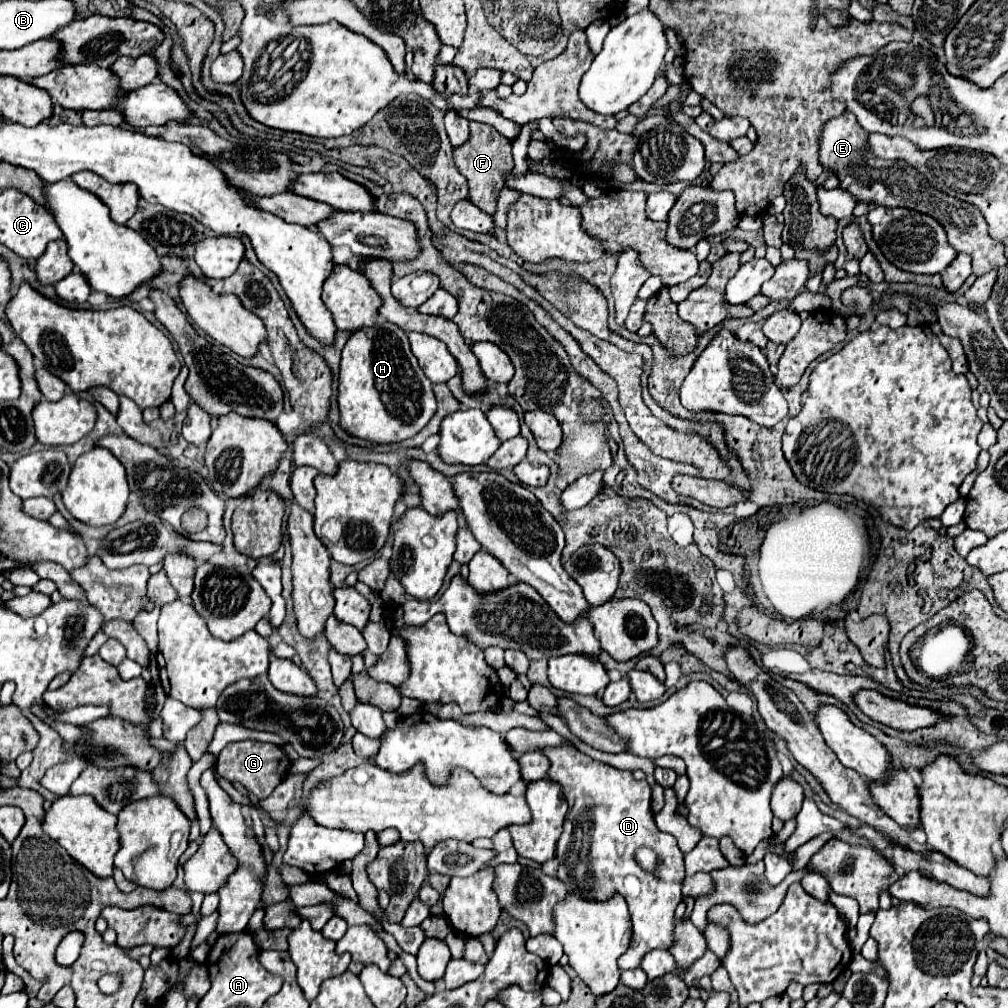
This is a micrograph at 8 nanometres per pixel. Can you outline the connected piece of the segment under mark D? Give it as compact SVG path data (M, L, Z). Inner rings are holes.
M568 743L544 747L542 753L550 761L548 779L562 785L574 821L572 827L564 827L558 841L558 879L582 899L608 901L614 893L626 899L634 935L629 948L618 959L618 965L620 969L636 969L648 951L670 949L674 943L674 909L682 901L680 889L684 879L682 851L672 835L658 831L650 807L650 785L644 779L636 781L630 771L620 771L594 761ZM586 809L588 825L576 823L582 821ZM642 845L658 851L658 877L646 875L634 861L634 851Z

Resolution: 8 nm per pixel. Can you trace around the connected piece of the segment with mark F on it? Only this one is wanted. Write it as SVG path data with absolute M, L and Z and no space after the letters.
M470 123L470 139L466 145L454 149L454 163L458 171L466 177L468 181L468 199L484 213L494 215L496 213L496 203L500 197L500 191L504 187L504 177L514 169L512 153L510 153L510 141L502 137L494 127L486 123Z

